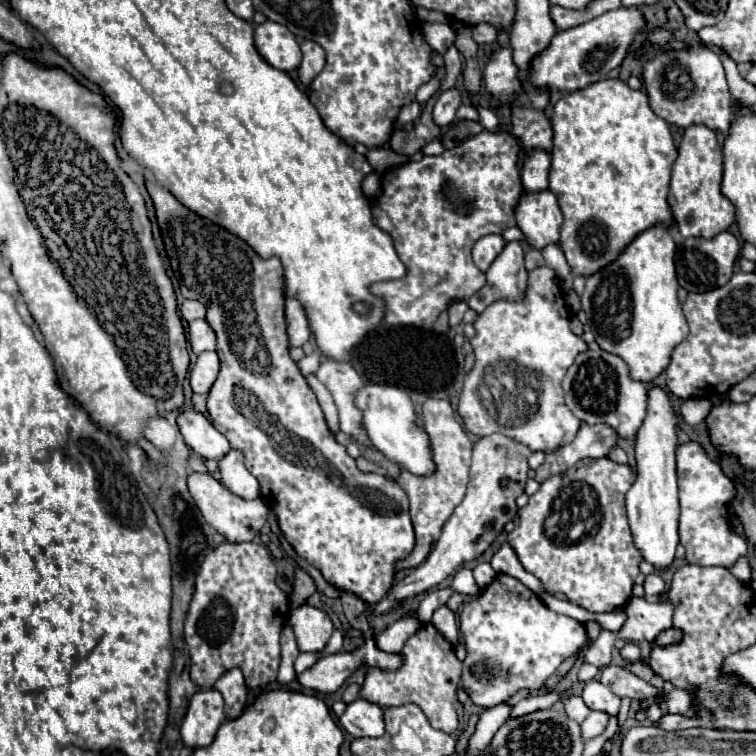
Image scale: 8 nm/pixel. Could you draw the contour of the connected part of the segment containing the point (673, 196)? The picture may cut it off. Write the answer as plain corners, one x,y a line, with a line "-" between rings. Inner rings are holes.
705,125
687,127
679,143
679,155
673,163
667,197
683,237
713,237
729,229
729,225
735,221
735,209
731,201
721,193
721,173
723,149
717,141
715,131
711,131

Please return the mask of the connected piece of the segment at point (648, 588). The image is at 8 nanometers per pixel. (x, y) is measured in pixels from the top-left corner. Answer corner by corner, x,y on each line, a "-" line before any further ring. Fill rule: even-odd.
657,571
645,577
645,595
647,597
657,597
663,591
665,591
665,581
663,581
663,577

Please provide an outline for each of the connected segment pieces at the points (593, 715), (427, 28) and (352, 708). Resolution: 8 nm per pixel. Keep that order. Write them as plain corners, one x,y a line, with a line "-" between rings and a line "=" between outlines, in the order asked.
591,711
589,717
581,723
581,733
583,733
583,741
589,741
597,735
601,735
605,731
609,723
609,715
601,713
601,711
=
427,23
423,25
423,37
425,41
435,49
439,51
441,55
453,45
455,41
455,33
449,25
443,25
443,23
=
361,697
347,705
347,711
339,717
339,721
345,727
345,731
349,731
355,739
379,737
385,731
383,707

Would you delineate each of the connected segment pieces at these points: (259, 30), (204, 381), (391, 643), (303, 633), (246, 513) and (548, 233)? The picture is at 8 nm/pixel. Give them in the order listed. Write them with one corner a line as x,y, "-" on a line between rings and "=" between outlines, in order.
267,19
255,27
255,47
275,69
293,71
301,63
301,49
295,35
275,21
=
203,351
197,355
195,365
189,369
189,383
195,393
207,393
217,379
219,373
219,357
215,351
=
413,617
407,619
399,619
393,625
389,625
383,633
379,633
377,637
377,645
387,651
387,653
399,653
405,645
405,641
419,629
419,621
=
303,603
289,613
289,625
295,631
301,651
321,651
331,637
333,623
323,609
=
191,473
187,477
187,485
189,485
191,497
195,499
195,505
199,507
199,511
207,519
207,523
211,523
217,529
217,533
221,533
225,539
229,539
233,543
255,539
267,521
269,509
261,499
251,499
251,501
239,499
239,495
227,491
227,487
223,487
209,473
=
523,191
519,203
515,205
515,219
531,247
541,249
559,241
563,215
553,191

